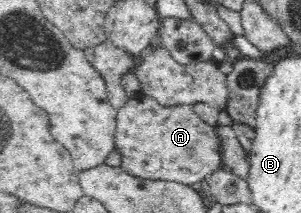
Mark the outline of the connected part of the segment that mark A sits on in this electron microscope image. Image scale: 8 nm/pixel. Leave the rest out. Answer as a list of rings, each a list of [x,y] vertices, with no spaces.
[[[152,98],[130,99],[116,115],[114,148],[121,154],[120,168],[139,179],[173,181],[192,185],[203,181],[223,167],[220,139],[216,133],[216,127],[203,122],[192,110],[192,106],[187,104],[168,108],[159,105],[159,102]]]

